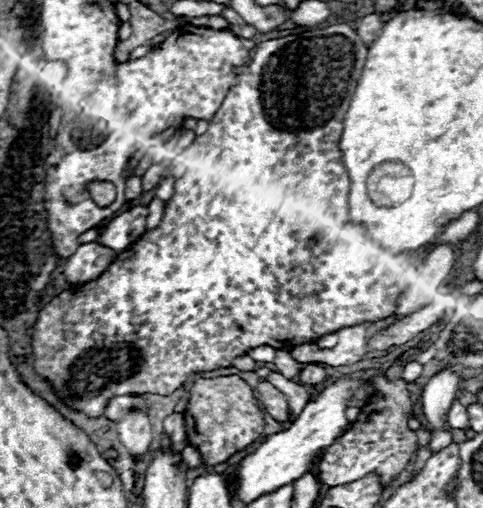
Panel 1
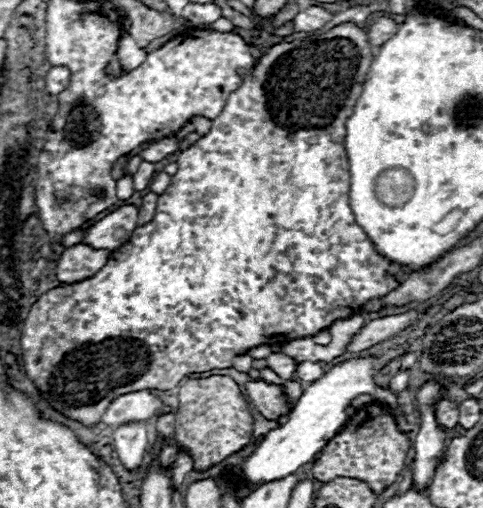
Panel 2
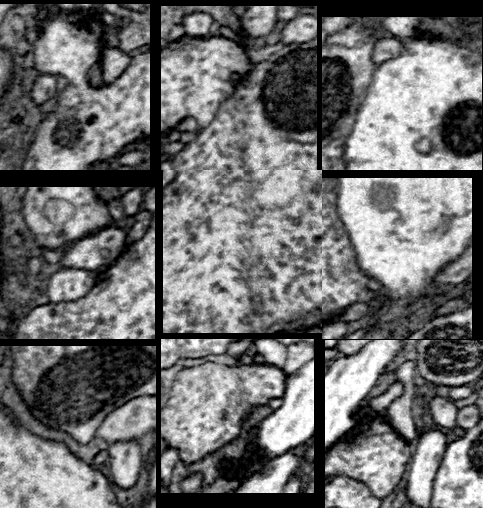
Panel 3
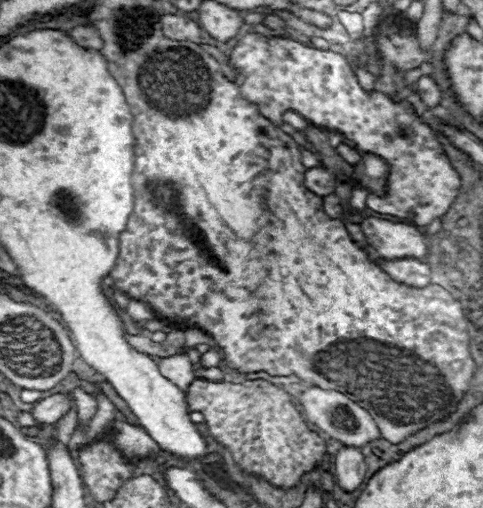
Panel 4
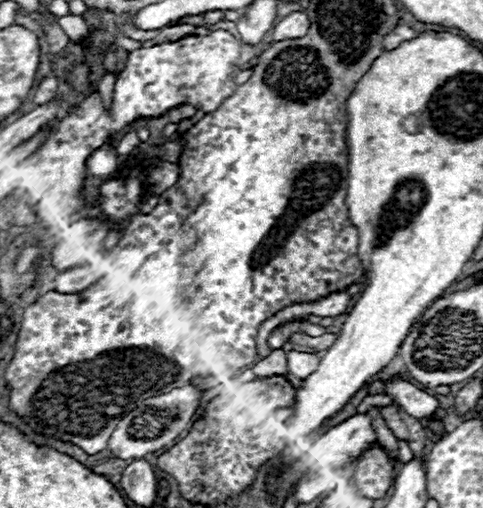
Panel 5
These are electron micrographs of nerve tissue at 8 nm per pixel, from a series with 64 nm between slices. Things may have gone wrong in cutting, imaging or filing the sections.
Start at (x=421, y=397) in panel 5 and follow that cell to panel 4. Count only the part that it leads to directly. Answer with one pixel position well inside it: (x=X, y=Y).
(x=47, y=412)

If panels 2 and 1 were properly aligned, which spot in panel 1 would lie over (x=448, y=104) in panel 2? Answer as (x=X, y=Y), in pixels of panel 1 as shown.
(x=443, y=101)

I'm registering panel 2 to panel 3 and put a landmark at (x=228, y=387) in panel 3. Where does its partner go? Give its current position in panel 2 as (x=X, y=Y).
(x=237, y=403)

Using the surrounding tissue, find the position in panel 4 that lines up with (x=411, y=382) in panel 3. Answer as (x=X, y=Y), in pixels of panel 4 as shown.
(x=74, y=381)

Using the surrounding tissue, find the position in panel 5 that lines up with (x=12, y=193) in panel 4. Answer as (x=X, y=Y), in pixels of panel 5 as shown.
(x=465, y=188)

